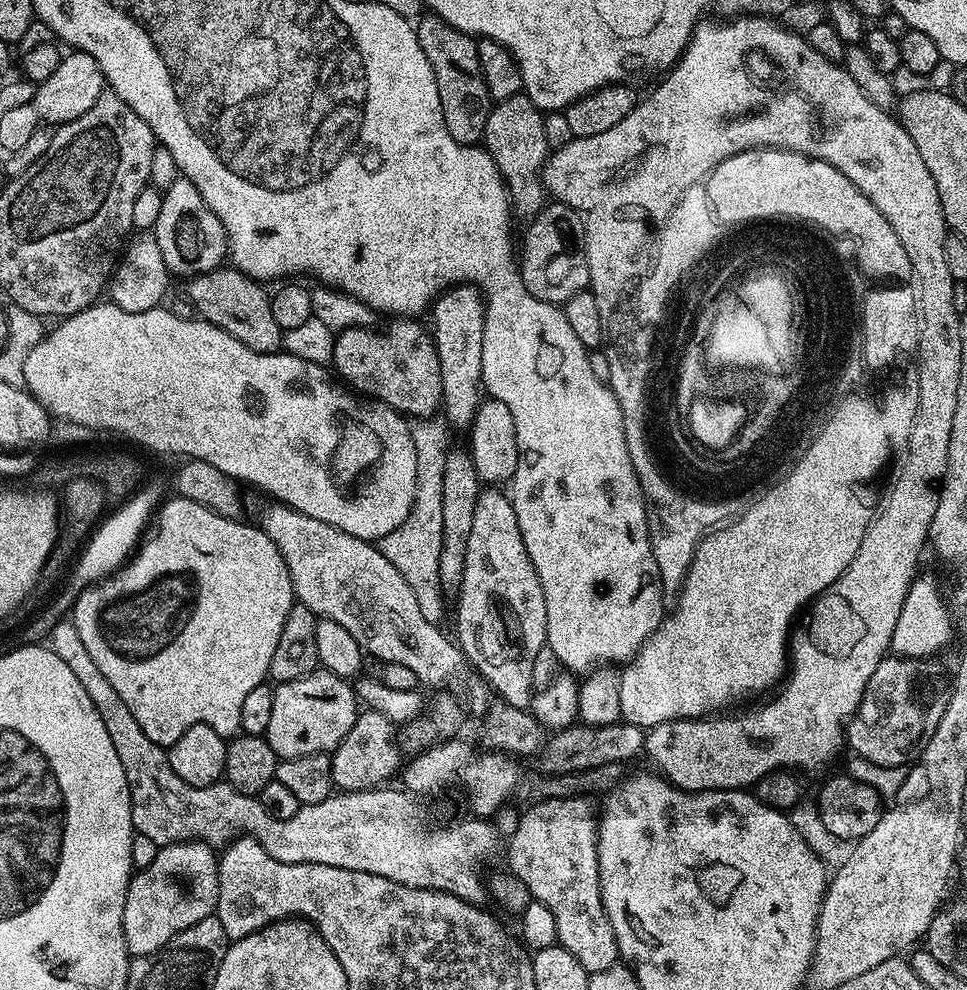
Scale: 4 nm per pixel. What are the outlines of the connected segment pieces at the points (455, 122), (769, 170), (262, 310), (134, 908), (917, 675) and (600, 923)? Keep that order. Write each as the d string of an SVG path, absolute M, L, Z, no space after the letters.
M431 14L421 17L415 29L422 52L434 72L439 101L442 104L443 121L450 138L454 138L454 142L459 144L479 145L484 139L492 102L477 58L477 41L454 30L444 20Z
M752 148L749 152L739 152L734 154L730 158L726 158L721 162L714 171L708 173L706 177L711 183L711 190L713 191L713 197L709 198L709 202L712 203L712 210L716 215L724 216L725 219L730 220L741 220L745 217L750 216L761 216L764 213L774 213L783 215L799 215L812 217L818 220L824 226L846 226L846 230L850 230L854 234L854 243L856 250L856 261L857 265L860 267L861 273L866 277L868 276L885 276L885 281L888 282L900 282L900 280L905 276L905 278L911 277L912 267L910 266L910 258L906 254L906 250L902 246L902 242L898 242L898 234L894 234L894 228L890 226L890 222L886 222L886 218L882 218L882 214L878 214L878 208L874 206L872 202L854 186L852 182L841 171L836 170L834 167L830 166L829 163L824 163L818 159L811 159L808 156L802 155L800 152L786 151L784 149L774 149L774 148Z
M221 266L212 272L191 277L187 284L188 300L196 307L195 315L197 317L208 320L214 326L226 330L226 334L238 338L238 342L242 342L247 348L255 352L275 352L281 347L282 333L278 322L274 322L274 314L270 310L272 297L267 291L264 293L265 285L263 283L248 279L235 266Z
M183 840L181 844L163 845L154 862L133 875L124 907L124 944L132 956L145 956L165 948L179 932L215 913L217 863L217 853L209 845Z
M895 654L878 662L878 670L870 674L856 713L846 725L847 747L852 747L859 759L883 768L899 768L907 765L934 734L942 719L942 710L948 705L950 684L932 663L928 658Z
M555 794L549 795L549 800L540 800L533 808L523 809L517 829L507 837L508 842L508 868L507 871L524 884L529 892L531 899L542 902L542 906L547 906L550 914L554 914L554 930L556 931L556 939L561 948L570 950L570 954L574 954L574 958L578 958L578 962L582 962L582 966L587 972L601 972L607 968L612 968L618 962L620 951L616 945L616 935L608 921L608 915L604 912L602 906L602 890L600 889L600 875L598 874L598 808L592 805L593 802L587 795L574 797L562 797Z

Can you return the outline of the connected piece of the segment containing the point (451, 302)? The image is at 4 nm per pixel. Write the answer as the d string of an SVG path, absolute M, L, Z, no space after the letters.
M457 284L445 288L430 305L430 331L436 341L436 353L442 370L442 416L449 425L471 429L472 420L482 403L482 370L484 355L484 313L486 300L479 288Z

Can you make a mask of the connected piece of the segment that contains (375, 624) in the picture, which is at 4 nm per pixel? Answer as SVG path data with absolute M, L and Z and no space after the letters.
M264 503L268 504L260 508L258 526L278 546L286 562L286 570L292 579L292 591L299 603L305 604L317 618L333 620L338 622L338 626L350 630L350 634L354 634L354 638L365 653L377 655L386 664L399 662L401 666L407 666L409 670L414 670L416 679L421 685L449 684L471 715L473 712L477 718L480 718L487 713L490 703L490 689L487 682L471 664L465 661L464 654L455 639L448 637L447 640L439 632L441 629L437 625L426 622L409 583L394 568L393 563L383 557L375 543L354 538L354 534L346 534L326 522L318 522L318 518L310 518L310 514L302 514L285 504Z

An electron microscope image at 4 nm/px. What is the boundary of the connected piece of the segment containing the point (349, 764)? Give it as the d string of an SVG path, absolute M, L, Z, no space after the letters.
M364 710L357 715L354 726L342 738L338 747L333 748L332 783L340 792L367 792L369 788L387 785L392 775L402 768L402 749L398 743L398 728L385 715Z

